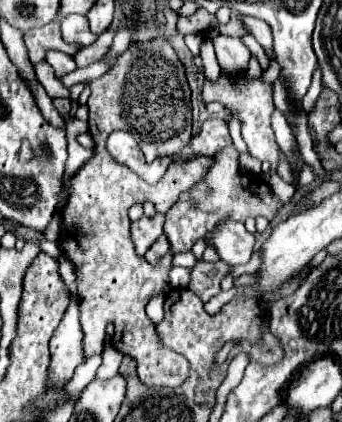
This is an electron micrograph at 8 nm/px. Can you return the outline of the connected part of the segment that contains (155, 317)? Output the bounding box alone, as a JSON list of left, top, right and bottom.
[146,294,164,324]

